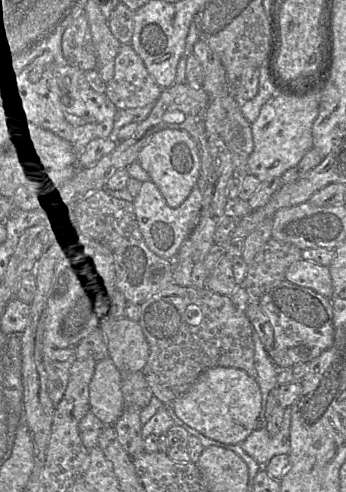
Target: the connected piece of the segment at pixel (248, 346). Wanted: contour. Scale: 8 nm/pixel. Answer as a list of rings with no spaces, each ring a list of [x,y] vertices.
[[[172,282],[143,301],[140,308],[138,323],[149,345],[149,357],[141,372],[153,396],[163,404],[172,406],[172,403],[190,388],[204,370],[213,367],[241,369],[257,381],[254,364],[254,329],[246,314],[235,308],[230,296],[215,293],[206,286],[183,287]]]

